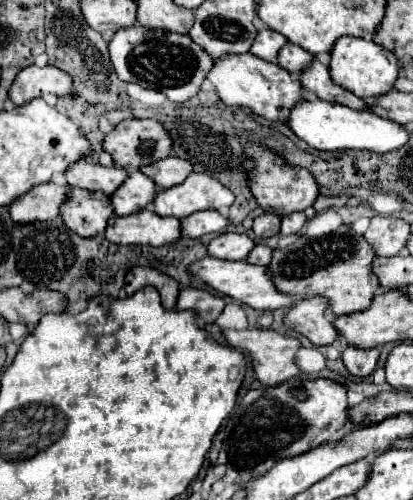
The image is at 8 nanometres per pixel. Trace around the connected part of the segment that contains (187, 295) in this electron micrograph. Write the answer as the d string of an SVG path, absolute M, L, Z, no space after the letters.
M184 288L178 296L176 310L192 310L200 320L206 324L212 324L220 312L224 310L224 300L218 296L212 296L206 290L196 290L196 288Z

